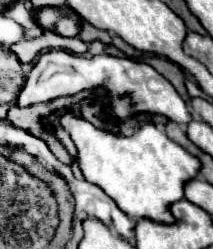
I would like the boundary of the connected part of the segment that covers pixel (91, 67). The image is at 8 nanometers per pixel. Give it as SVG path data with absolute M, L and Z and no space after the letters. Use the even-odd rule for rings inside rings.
M68 51L42 53L30 71L30 77L24 83L16 105L30 107L58 97L76 95L84 89L88 91L106 89L112 101L110 115L114 115L116 119L130 119L132 115L144 113L144 115L162 115L178 125L188 125L192 121L186 101L176 93L172 83L166 77L162 77L156 69L152 69L146 63L132 61L128 57L110 57L104 53L94 57L82 57ZM116 105L124 105L124 107L116 107Z

